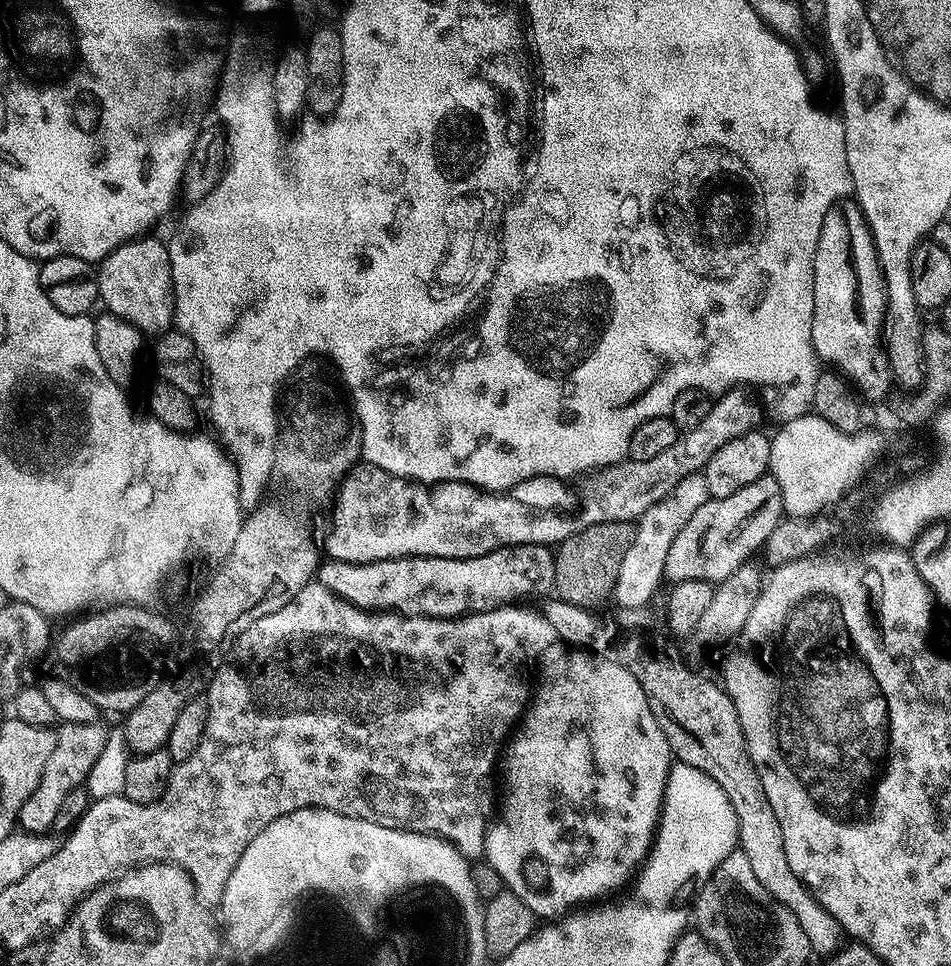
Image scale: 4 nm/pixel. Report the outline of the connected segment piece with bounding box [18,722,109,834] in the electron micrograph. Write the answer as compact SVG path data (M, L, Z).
M61 723L56 732L56 745L46 761L46 770L42 770L42 778L38 778L38 786L34 786L34 794L22 802L22 810L18 817L18 824L23 831L31 834L44 834L51 829L58 810L62 810L62 802L66 802L66 794L70 790L81 787L90 774L91 767L102 753L106 745L109 729L95 724L66 724Z

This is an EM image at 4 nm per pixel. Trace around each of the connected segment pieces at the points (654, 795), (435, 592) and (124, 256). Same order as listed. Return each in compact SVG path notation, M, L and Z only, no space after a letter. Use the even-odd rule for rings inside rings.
M563 642L551 644L538 661L540 685L537 688L535 685L534 695L502 752L504 784L508 787L508 793L504 796L504 805L501 808L499 805L498 808L500 820L491 821L488 834L484 837L484 856L487 863L498 870L505 889L522 898L522 902L530 906L537 918L560 918L571 913L575 904L584 904L587 900L596 900L599 896L606 895L607 892L618 891L632 875L635 877L641 871L657 836L668 772L674 763L672 747L670 742L666 742L666 734L662 734L662 726L658 726L658 722L654 722L654 714L650 714L650 706L646 702L646 694L642 694L642 686L638 686L638 678L634 678L634 674L630 674L630 670L619 659L607 660L608 658L604 654L577 650Z
M519 544L478 558L393 556L391 560L365 564L325 559L314 576L339 600L363 612L429 616L446 621L475 612L516 606L528 602L531 596L547 597L556 586L555 561L553 549L547 544Z
M148 234L143 238L129 240L128 243L118 246L105 260L99 261L98 275L100 278L100 300L107 311L118 314L118 318L126 318L126 322L130 322L145 334L151 334L151 332L161 334L173 327L176 319L176 299L172 285L170 254L168 245L163 239L155 240L152 234Z

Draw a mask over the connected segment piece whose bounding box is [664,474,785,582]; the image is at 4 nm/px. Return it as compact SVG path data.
M770 474L750 482L750 486L742 486L742 490L734 490L734 494L726 494L726 498L708 499L696 513L690 514L690 522L678 530L678 538L674 538L670 554L666 554L665 577L672 582L726 579L763 549L784 515L782 486Z

